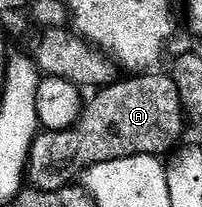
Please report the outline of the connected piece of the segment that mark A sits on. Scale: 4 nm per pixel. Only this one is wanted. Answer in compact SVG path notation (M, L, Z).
M139 72L134 76L123 76L127 78L120 77L111 85L102 87L96 93L99 95L92 102L86 103L79 121L74 126L67 130L40 132L31 146L26 181L36 190L61 190L86 174L89 167L102 162L112 162L122 158L170 155L184 141L182 138L185 115L181 96L177 96L177 84L173 84L170 73L155 73L159 72Z

